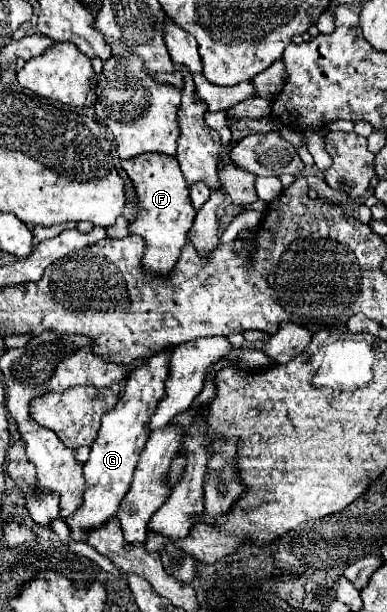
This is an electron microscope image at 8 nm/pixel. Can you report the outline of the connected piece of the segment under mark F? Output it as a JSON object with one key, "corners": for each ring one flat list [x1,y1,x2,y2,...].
{"corners":[[141,154,139,158,131,158,121,162,121,168,133,182,139,214,133,222,129,222,129,234,137,234,145,240,145,252,141,266,149,274,167,276,181,254,181,248,187,242,187,232,193,226,195,208,189,200,189,184,185,182,177,158,163,154]]}

